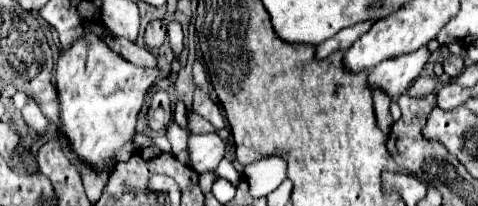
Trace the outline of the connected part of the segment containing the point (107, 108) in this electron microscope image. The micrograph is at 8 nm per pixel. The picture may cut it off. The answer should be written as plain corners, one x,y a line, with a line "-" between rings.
88,32
76,40
56,64
56,90
60,98
60,126
74,152
92,166
110,164
116,150
134,136
136,118
146,90
162,78
162,70
140,68
116,54
98,34

